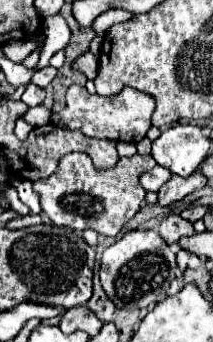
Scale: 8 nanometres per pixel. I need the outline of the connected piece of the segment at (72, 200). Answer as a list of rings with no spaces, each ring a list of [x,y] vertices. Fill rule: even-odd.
[[[74,152],[62,157],[52,176],[32,182],[32,188],[40,196],[42,214],[48,216],[52,224],[78,232],[92,228],[102,236],[116,236],[122,226],[140,210],[140,202],[144,200],[146,192],[142,190],[138,178],[154,166],[156,162],[152,156],[134,154],[130,158],[120,158],[114,168],[100,170],[94,168],[90,156]]]

